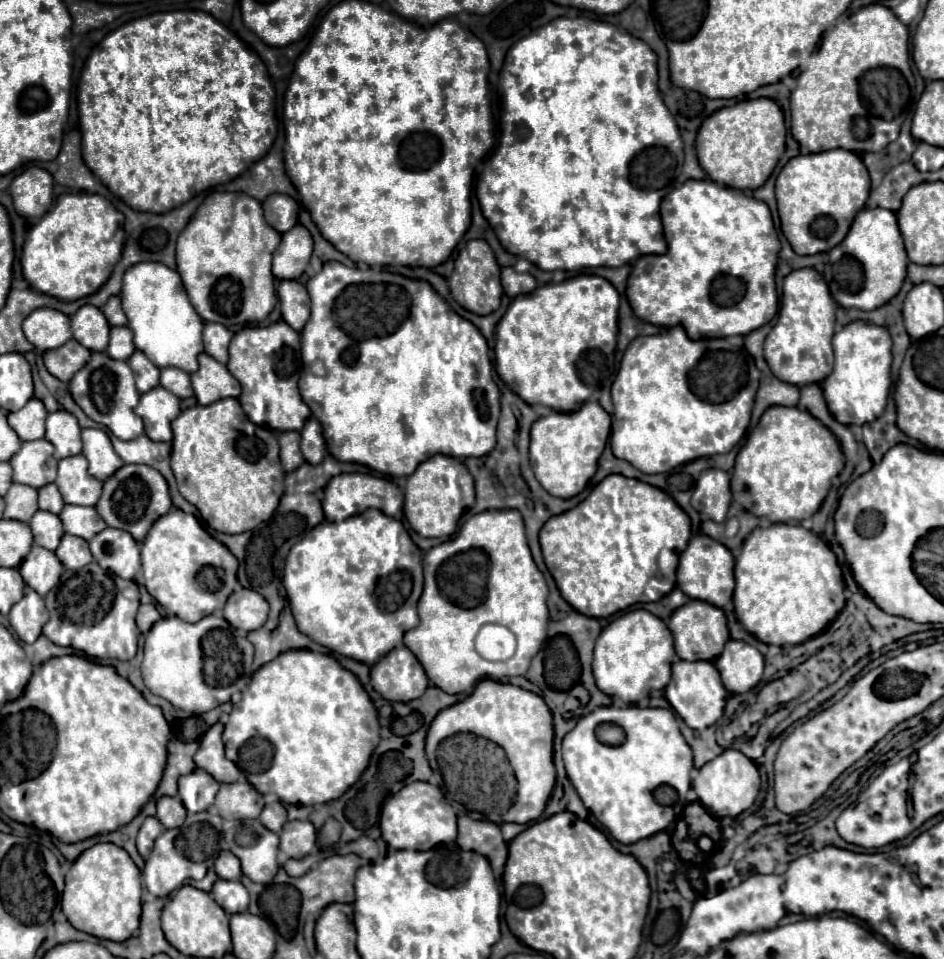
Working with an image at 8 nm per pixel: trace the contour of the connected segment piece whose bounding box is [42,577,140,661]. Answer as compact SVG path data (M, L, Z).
M114 577L116 581L116 599L114 605L110 609L110 613L94 625L76 625L68 619L62 619L60 615L52 615L50 621L44 625L42 633L56 645L66 645L66 647L74 647L78 651L84 651L90 657L98 657L98 659L120 659L120 661L128 661L134 659L136 655L136 643L138 643L138 627L134 623L134 615L138 611L138 585L134 581L126 581L120 577Z

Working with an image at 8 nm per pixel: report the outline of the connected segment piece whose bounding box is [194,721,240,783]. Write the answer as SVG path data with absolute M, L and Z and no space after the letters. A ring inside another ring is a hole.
M218 721L214 723L206 735L202 737L200 741L200 747L194 755L194 763L208 771L210 775L214 775L214 779L218 779L220 783L234 783L238 781L240 777L240 771L238 767L226 759L224 755L224 743L222 743L222 731L224 731L224 725Z

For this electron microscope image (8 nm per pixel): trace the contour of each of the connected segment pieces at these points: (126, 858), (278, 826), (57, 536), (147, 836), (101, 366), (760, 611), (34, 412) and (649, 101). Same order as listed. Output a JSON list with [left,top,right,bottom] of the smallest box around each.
[[62,843,142,941],[260,801,288,833],[30,511,64,551],[136,817,164,859],[70,351,144,439],[734,525,846,645],[8,399,48,441],[476,17,684,271]]

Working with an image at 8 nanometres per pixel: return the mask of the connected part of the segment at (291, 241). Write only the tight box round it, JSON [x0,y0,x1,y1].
[272,225,312,279]

